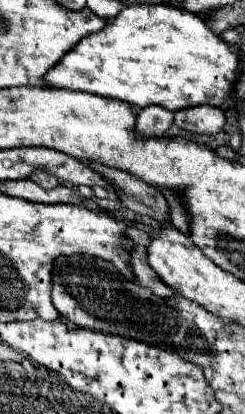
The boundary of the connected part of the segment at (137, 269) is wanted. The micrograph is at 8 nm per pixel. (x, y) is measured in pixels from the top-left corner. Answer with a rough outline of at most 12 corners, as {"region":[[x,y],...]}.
{"region":[[132,242],[132,272],[156,296],[174,294],[146,262],[146,248]]}

